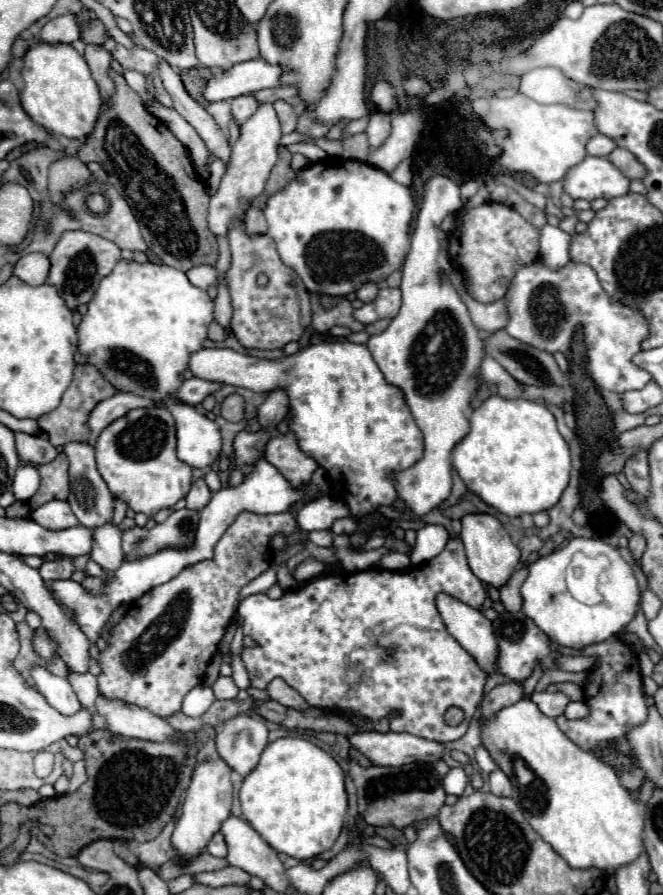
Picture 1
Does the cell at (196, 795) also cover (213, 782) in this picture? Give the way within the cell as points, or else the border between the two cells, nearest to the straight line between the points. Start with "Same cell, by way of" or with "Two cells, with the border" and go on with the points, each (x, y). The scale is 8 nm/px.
Same cell, by way of (206, 792)

